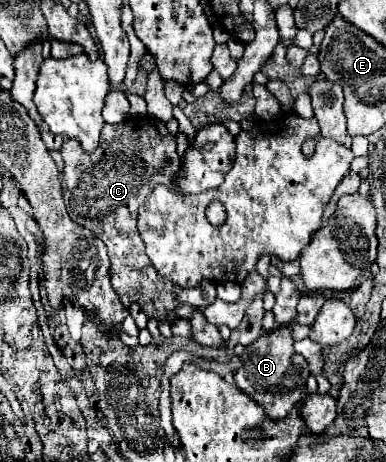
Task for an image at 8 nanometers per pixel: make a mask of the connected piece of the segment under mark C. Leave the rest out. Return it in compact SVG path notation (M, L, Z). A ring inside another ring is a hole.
M130 117L118 127L106 125L100 135L100 145L92 155L86 155L74 139L66 139L60 153L64 159L60 181L66 211L76 225L88 225L94 235L106 243L112 263L112 287L116 289L120 303L124 307L138 303L148 317L156 317L158 321L166 315L166 311L174 311L180 303L206 309L216 299L216 285L204 281L204 289L184 289L158 275L144 253L144 243L136 229L136 211L154 185L163 184L172 192L183 195L175 184L180 168L176 139L168 133L166 125L152 117Z

